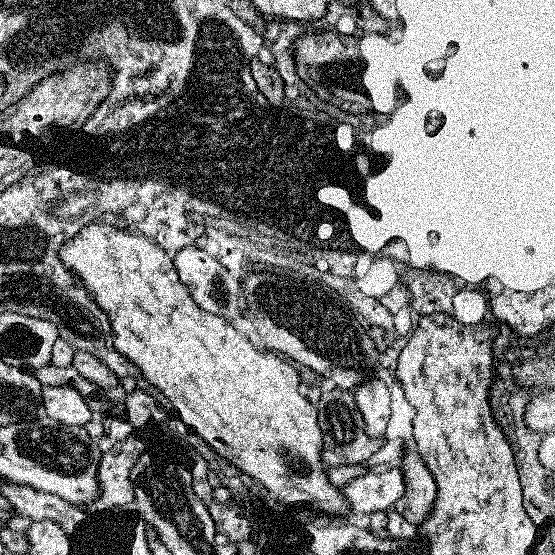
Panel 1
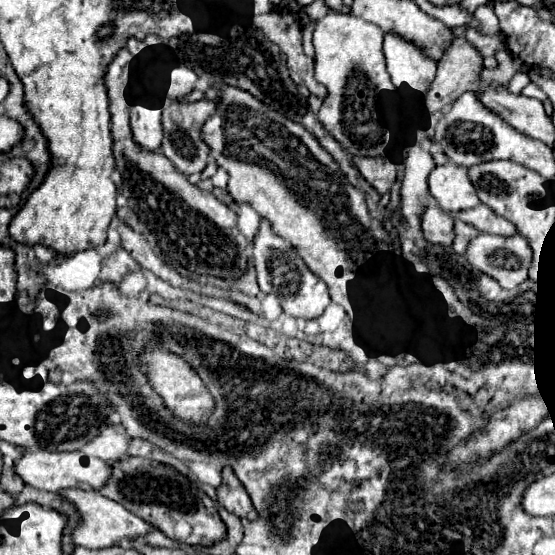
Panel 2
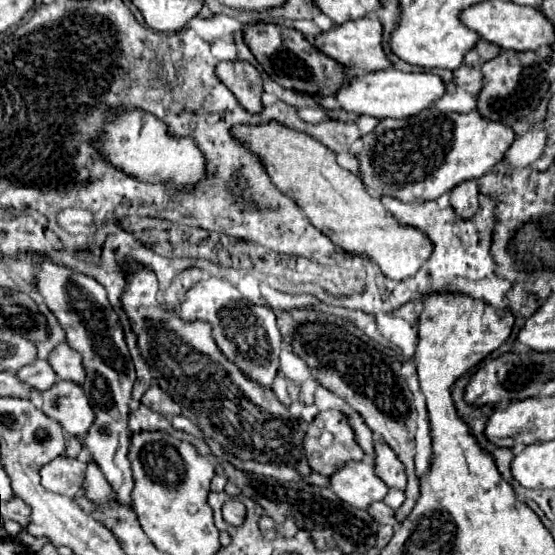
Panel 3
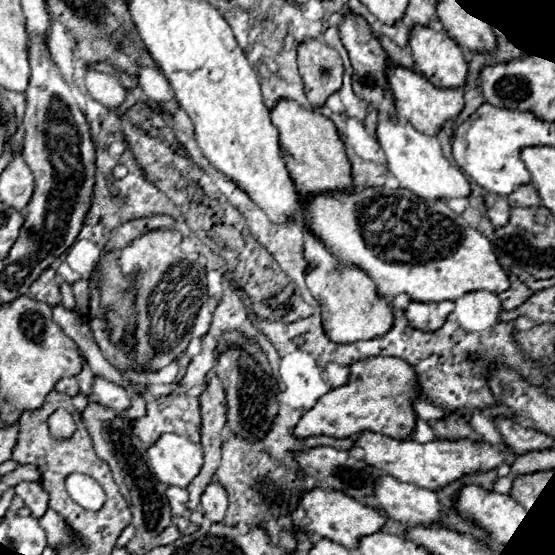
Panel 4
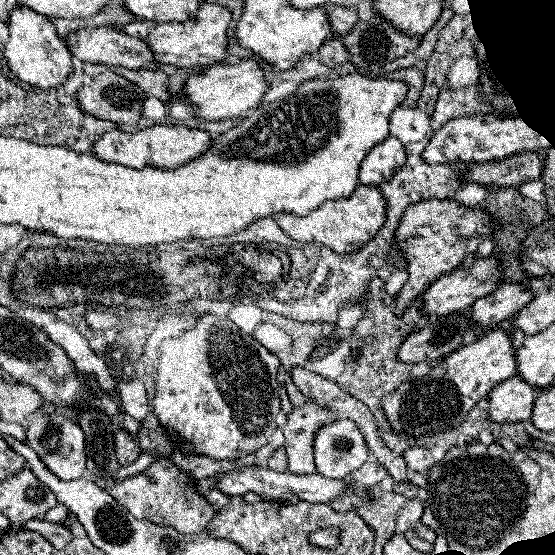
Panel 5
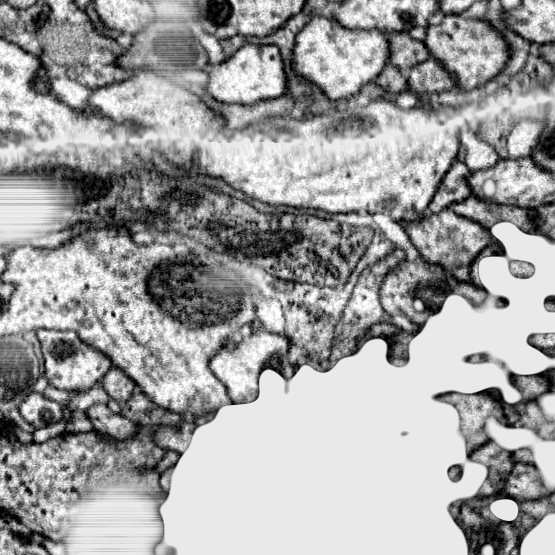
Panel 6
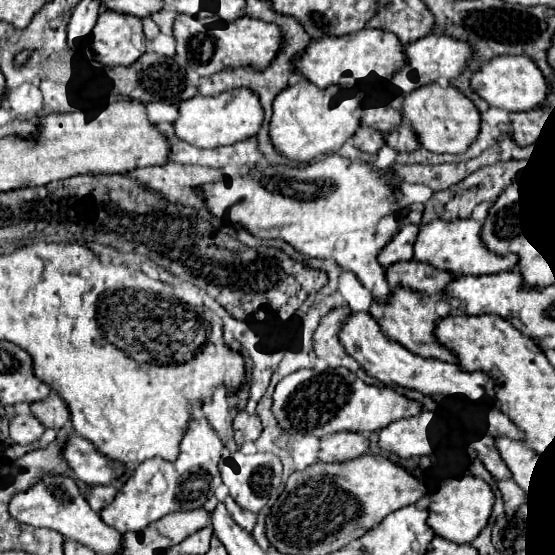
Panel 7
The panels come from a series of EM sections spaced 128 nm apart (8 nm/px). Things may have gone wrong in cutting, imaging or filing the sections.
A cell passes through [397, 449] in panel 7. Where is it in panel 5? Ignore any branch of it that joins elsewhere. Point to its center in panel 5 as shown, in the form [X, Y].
[506, 301]

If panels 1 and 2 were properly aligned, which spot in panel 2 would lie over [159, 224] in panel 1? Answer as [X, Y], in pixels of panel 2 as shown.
[346, 356]

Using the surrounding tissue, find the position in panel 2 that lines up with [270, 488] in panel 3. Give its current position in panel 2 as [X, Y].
[265, 93]

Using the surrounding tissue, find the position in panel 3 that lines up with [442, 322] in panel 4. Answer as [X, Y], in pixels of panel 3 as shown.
[478, 209]

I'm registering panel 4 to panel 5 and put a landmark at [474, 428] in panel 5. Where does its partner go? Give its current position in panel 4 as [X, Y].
[266, 547]

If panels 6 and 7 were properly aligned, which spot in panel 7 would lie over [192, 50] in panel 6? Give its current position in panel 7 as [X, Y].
[186, 83]

